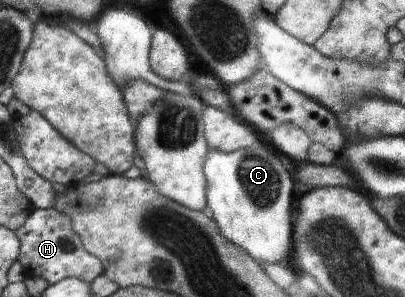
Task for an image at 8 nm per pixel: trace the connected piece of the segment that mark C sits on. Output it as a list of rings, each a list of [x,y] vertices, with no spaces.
[[[209,148],[202,168],[206,178],[206,209],[222,236],[259,264],[294,266],[292,245],[292,176],[268,148],[220,152]]]

